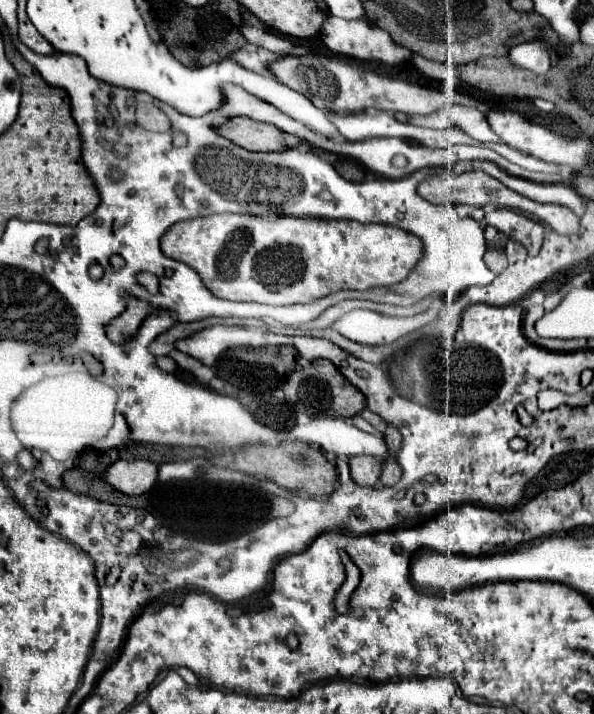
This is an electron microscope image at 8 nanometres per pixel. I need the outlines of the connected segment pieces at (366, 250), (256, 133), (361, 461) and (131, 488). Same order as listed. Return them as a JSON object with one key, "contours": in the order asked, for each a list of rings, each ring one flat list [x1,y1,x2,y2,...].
{"contours":[[[233,213,175,223,161,237,161,251,193,267,215,297,267,305,311,303,341,289,395,285,423,257,421,241,393,225]],[[233,117,225,121,221,127,217,127,217,131,235,145,249,151,269,153,285,151,289,147,285,141,285,133,281,129,277,129,271,123,253,121,249,117]],[[357,455,357,457,349,459,349,469,351,469,353,481,359,485,365,485,365,487,377,485,381,467,383,467,381,461,371,455]],[[133,459,133,461,115,461,107,471,107,481,127,495,141,495,147,493,157,481,159,469,155,463,147,459]]]}

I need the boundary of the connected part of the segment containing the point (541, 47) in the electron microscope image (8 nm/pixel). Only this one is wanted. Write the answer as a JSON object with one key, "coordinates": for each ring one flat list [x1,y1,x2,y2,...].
{"coordinates":[[525,41,509,51,509,61,515,67,543,75,549,69,549,49,551,45,545,41]]}

